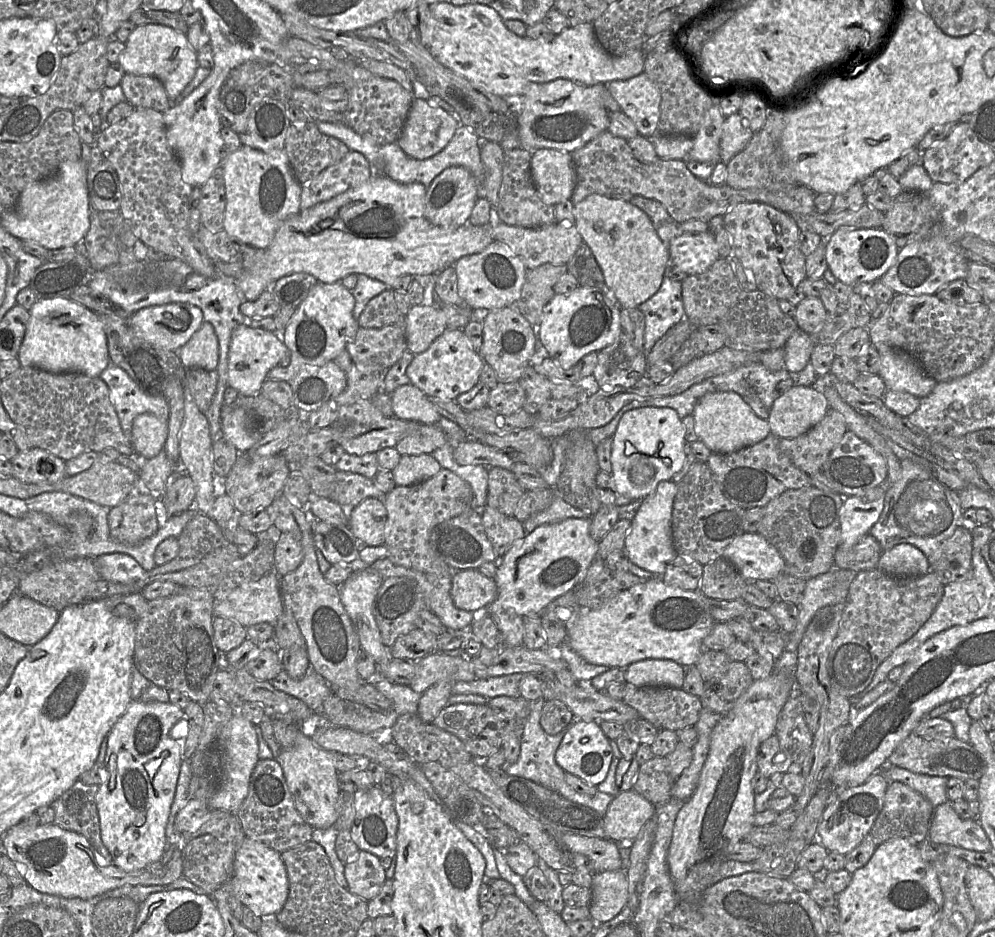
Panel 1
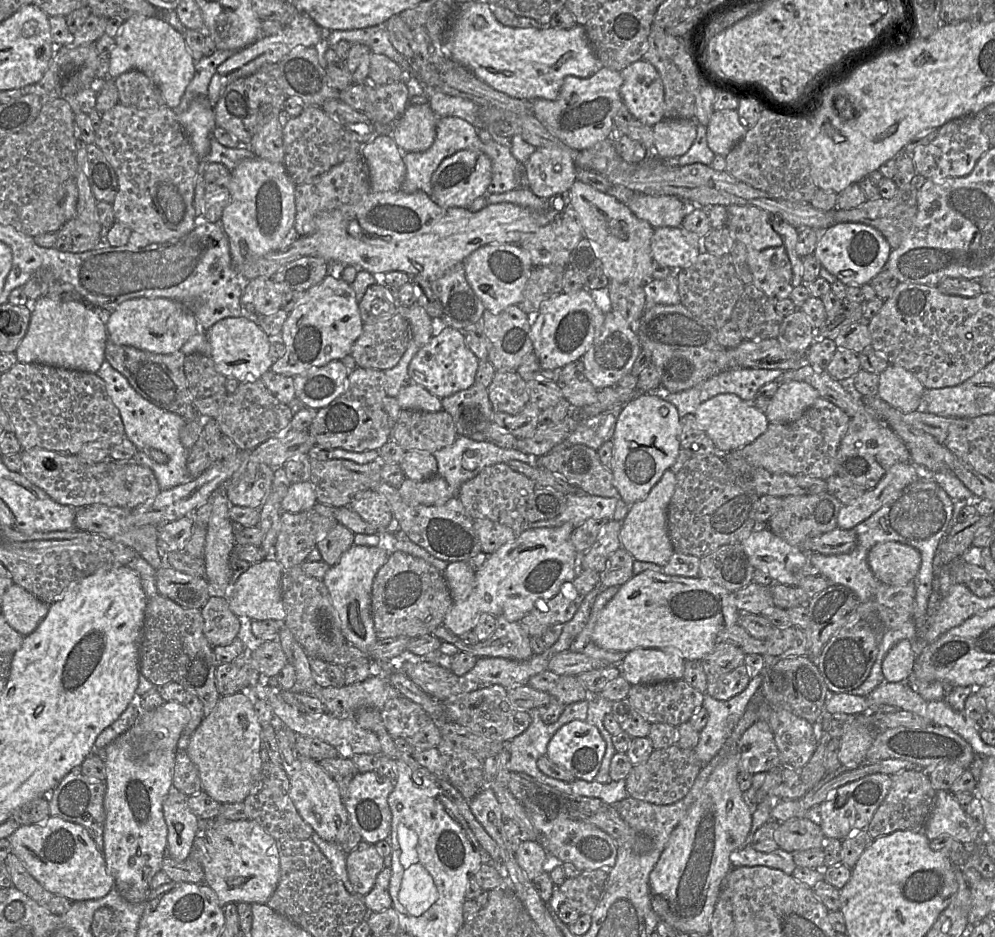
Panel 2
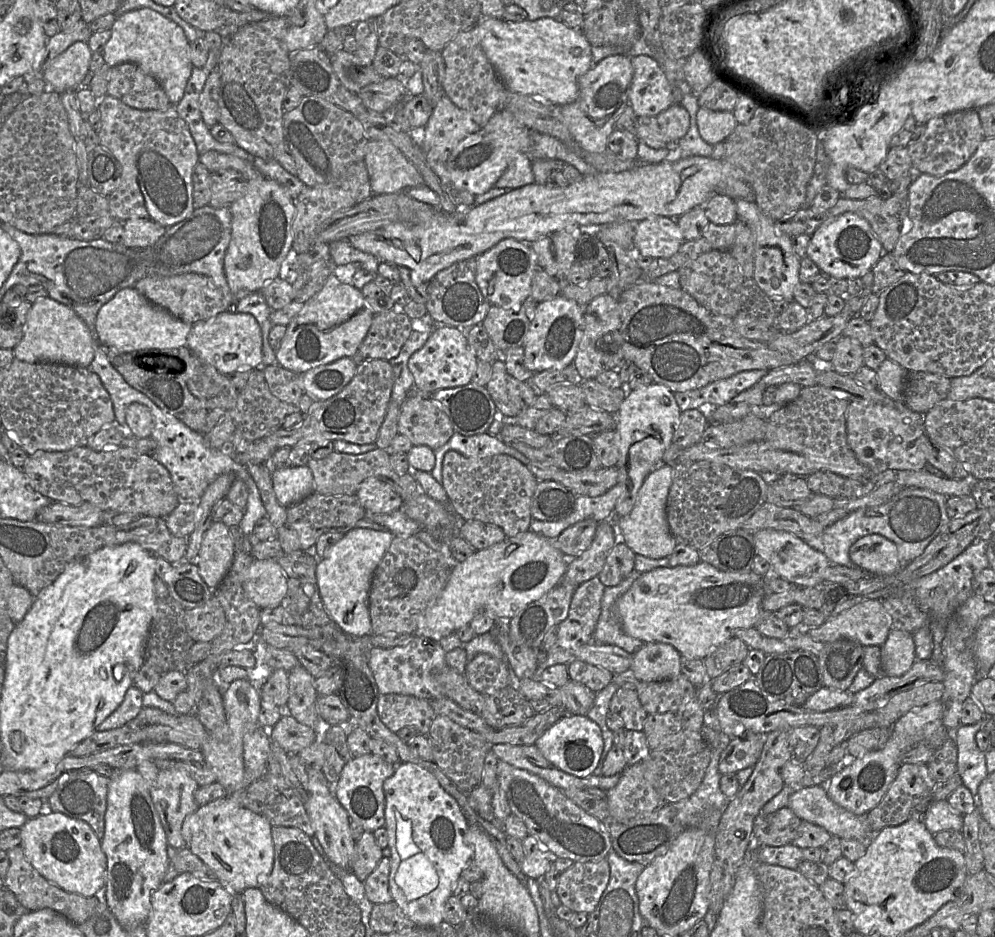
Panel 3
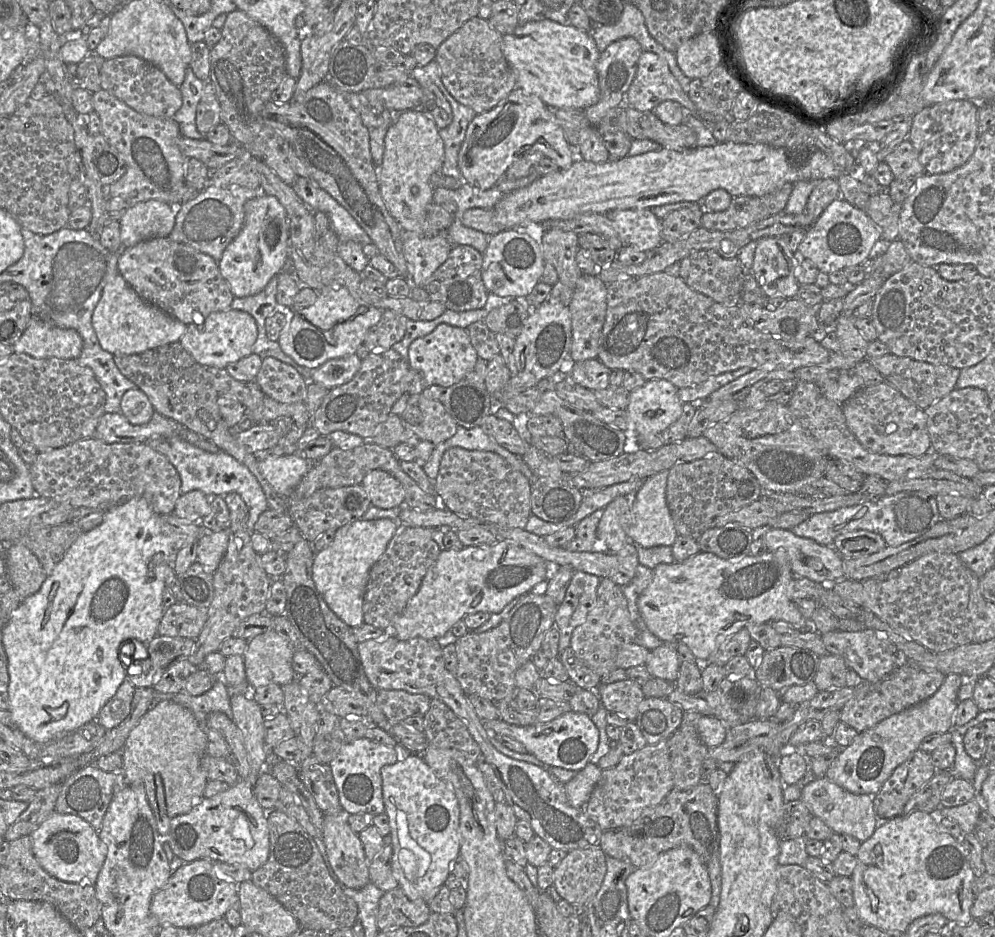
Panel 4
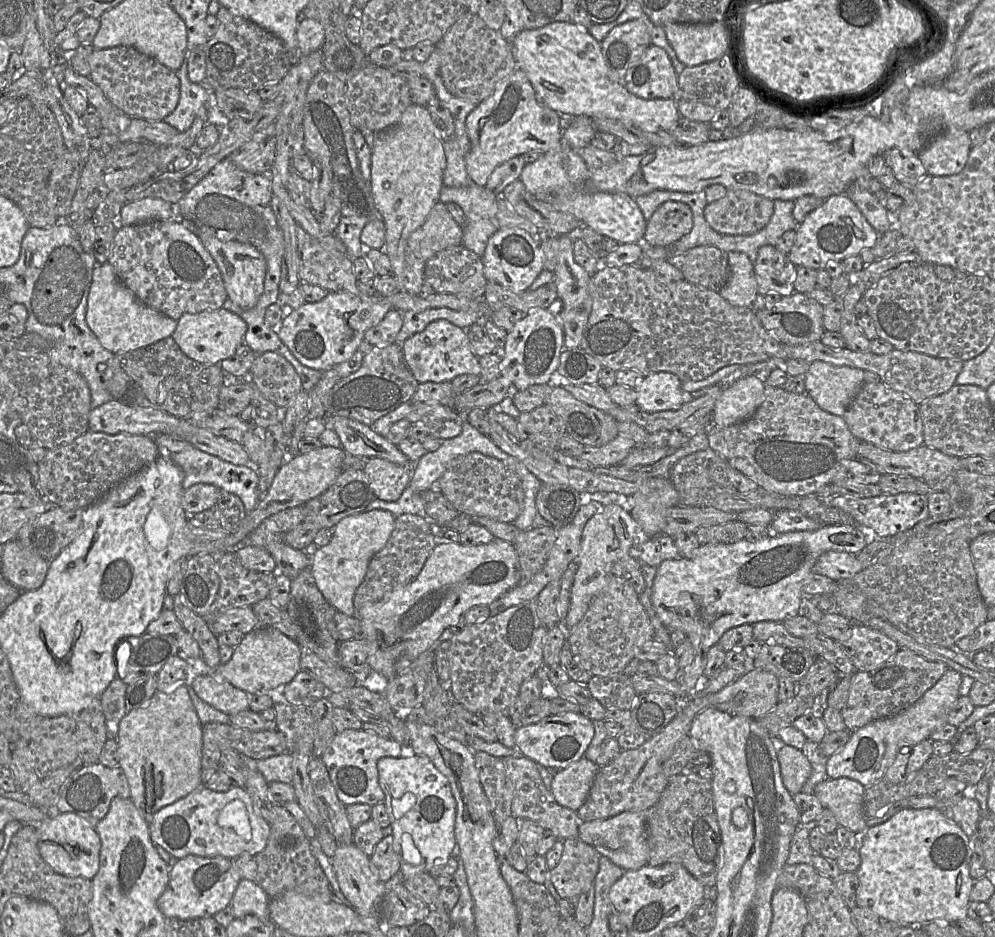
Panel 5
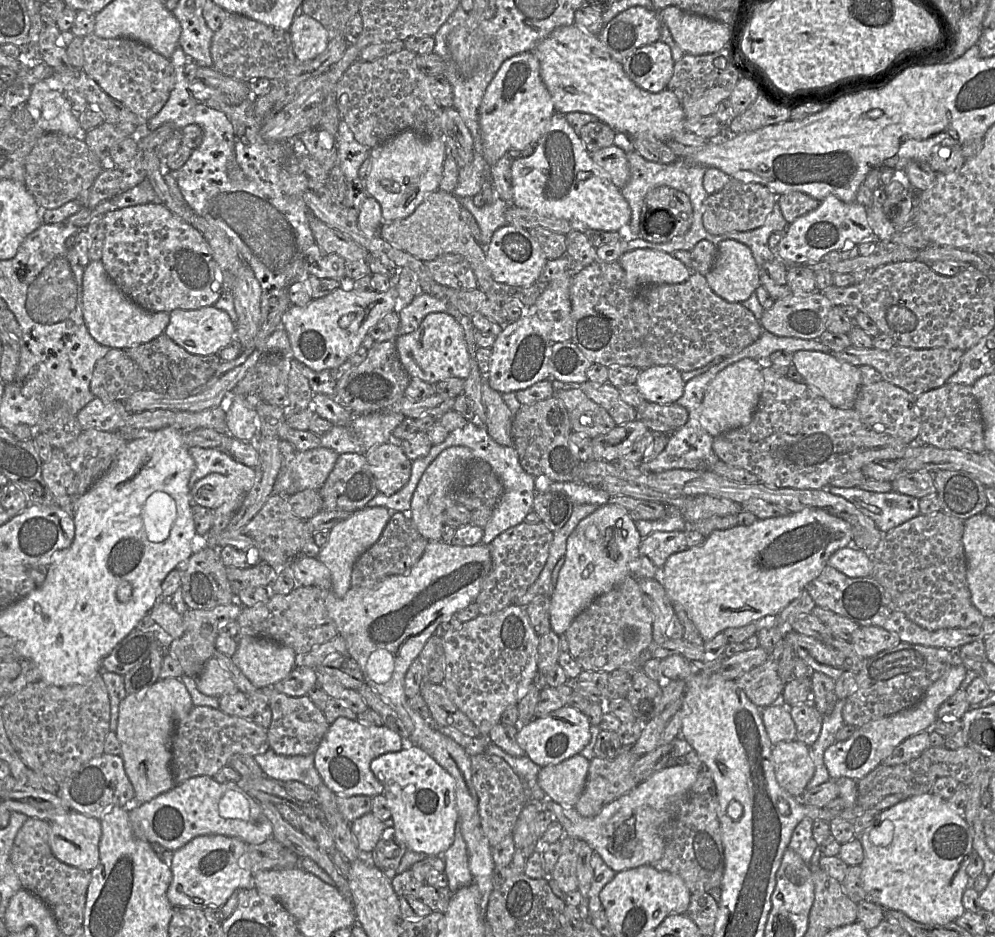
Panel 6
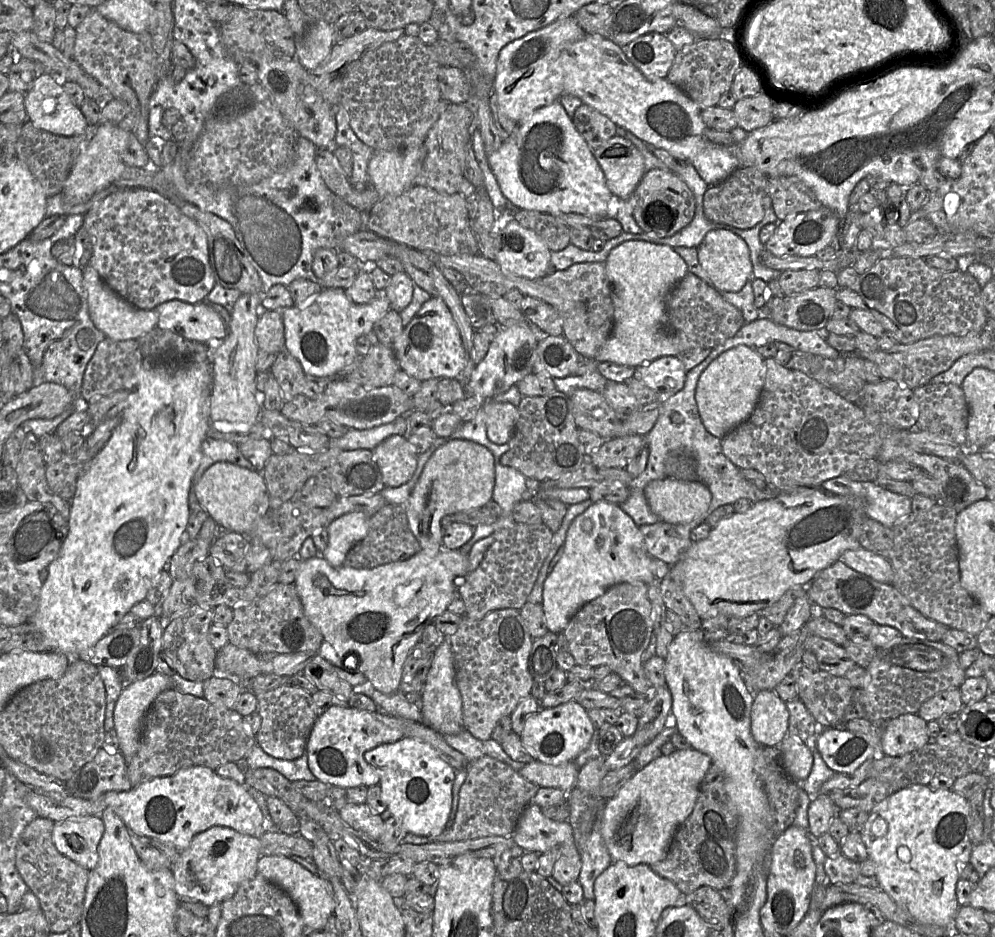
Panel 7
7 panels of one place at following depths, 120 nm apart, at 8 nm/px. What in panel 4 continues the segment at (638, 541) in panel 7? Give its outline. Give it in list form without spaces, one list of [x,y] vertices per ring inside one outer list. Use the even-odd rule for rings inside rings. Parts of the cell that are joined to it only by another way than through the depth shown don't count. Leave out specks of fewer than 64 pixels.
[[[621,496],[610,502],[598,523],[596,541],[591,551],[618,552],[628,542],[628,528],[631,525],[630,501]]]

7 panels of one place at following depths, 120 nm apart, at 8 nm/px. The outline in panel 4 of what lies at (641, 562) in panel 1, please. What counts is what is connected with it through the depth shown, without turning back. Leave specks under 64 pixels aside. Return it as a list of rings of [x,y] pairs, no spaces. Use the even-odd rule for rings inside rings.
[[[663,470],[644,480],[632,503],[632,519],[628,528],[628,540],[633,544],[649,548],[654,546],[672,546],[678,536],[670,509],[666,501],[666,487],[669,472]]]

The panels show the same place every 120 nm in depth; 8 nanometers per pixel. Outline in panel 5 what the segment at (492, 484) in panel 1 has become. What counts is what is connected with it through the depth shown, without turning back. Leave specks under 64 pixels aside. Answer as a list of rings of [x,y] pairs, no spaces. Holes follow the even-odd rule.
[[[479,452],[454,459],[439,478],[436,487],[458,512],[505,523],[513,523],[524,504],[524,491],[519,477],[500,460]]]

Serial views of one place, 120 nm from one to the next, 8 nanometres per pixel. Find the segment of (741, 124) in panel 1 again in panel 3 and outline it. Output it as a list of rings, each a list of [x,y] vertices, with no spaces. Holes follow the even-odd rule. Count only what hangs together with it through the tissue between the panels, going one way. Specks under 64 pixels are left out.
[[[704,107],[699,108],[696,121],[700,136],[711,145],[725,141],[738,125],[733,112],[714,111]]]

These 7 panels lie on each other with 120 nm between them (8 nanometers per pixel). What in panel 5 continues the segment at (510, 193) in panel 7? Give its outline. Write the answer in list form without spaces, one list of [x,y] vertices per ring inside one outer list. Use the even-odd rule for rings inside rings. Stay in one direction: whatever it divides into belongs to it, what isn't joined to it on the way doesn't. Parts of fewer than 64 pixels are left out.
[[[562,140],[558,148],[544,153],[537,161],[526,164],[519,180],[536,199],[550,204],[557,211],[572,214],[582,223],[582,226],[589,227],[597,233],[617,241],[619,244],[638,243],[644,237],[647,221],[635,199],[625,193],[591,191],[588,188],[588,178],[591,170],[578,151],[572,149]]]

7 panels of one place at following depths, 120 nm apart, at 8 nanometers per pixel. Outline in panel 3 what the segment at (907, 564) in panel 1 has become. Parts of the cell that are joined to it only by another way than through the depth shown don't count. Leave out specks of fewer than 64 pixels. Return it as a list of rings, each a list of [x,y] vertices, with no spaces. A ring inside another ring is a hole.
[[[880,534],[866,535],[855,541],[849,556],[854,565],[871,575],[892,575],[903,566],[896,544]]]

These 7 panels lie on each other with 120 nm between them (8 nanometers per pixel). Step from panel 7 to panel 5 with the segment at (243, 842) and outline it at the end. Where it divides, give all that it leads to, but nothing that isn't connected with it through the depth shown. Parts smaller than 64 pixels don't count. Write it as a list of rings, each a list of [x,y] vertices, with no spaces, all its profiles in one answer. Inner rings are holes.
[[[188,855],[177,860],[171,868],[169,883],[157,900],[166,918],[181,920],[212,916],[230,905],[241,880],[235,860],[224,856],[201,857]]]

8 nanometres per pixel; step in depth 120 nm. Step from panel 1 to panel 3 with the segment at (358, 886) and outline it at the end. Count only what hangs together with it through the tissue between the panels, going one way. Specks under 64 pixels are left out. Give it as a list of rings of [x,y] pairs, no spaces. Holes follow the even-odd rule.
[[[364,831],[356,842],[355,856],[351,863],[351,870],[362,882],[377,867],[383,857],[383,849],[376,842],[373,832]]]

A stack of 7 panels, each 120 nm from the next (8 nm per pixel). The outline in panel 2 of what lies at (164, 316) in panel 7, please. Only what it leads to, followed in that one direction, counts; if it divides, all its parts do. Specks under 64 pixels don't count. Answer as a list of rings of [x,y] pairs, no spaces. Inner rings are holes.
[[[244,316],[228,317],[219,320],[205,331],[211,345],[210,358],[218,372],[239,382],[260,379],[271,369],[274,359],[270,355],[269,336],[255,322]]]

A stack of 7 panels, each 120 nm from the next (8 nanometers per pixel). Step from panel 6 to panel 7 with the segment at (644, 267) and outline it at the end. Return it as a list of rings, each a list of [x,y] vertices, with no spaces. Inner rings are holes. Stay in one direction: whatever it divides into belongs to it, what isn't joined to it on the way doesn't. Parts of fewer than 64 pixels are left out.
[[[631,240],[610,251],[605,268],[612,289],[614,323],[594,360],[639,367],[662,356],[680,355],[668,323],[667,298],[672,288],[688,273],[682,257],[668,245]]]

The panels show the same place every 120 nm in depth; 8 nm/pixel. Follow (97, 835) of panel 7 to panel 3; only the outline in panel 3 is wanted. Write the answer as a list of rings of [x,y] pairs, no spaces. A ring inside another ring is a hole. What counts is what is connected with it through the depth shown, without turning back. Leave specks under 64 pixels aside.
[[[45,809],[21,827],[20,845],[33,867],[61,889],[84,897],[103,891],[107,860],[100,839],[87,822]]]

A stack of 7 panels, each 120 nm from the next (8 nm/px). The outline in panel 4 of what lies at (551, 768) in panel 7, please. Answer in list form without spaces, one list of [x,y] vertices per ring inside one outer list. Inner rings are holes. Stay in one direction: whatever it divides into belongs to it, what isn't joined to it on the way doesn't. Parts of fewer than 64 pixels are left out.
[[[589,762],[564,785],[567,800],[572,807],[585,808],[600,778],[601,771],[598,765]]]

